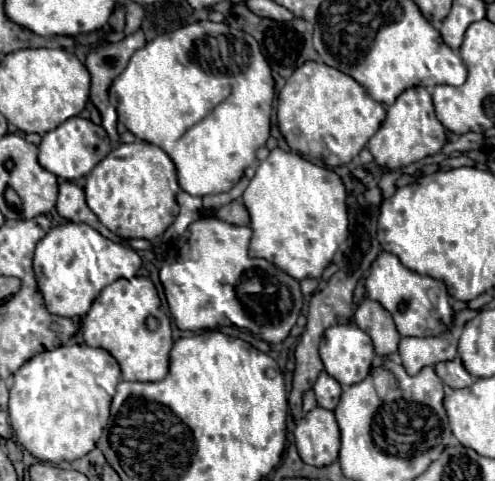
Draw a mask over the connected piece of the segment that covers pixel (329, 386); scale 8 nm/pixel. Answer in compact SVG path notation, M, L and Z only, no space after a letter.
M325 371L319 375L317 383L313 385L313 391L315 391L315 397L317 397L317 405L323 407L323 409L331 411L339 403L341 385L331 375L327 375Z

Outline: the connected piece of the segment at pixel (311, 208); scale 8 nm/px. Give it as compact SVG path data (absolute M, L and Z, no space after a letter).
M273 149L243 193L251 215L251 255L275 263L295 279L319 279L347 235L347 205L341 179L295 153Z

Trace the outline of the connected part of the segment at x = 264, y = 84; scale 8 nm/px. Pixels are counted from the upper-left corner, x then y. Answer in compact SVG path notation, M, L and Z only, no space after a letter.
M197 21L191 23L191 25L185 25L171 32L167 32L159 35L157 39L149 41L145 47L141 47L129 61L127 69L113 81L111 85L111 103L115 105L117 109L117 115L119 115L119 121L141 141L147 141L147 143L153 143L157 147L161 147L163 151L167 151L167 155L173 159L175 167L177 167L177 177L179 177L179 185L183 191L187 191L189 195L195 195L195 197L203 197L203 195L213 195L213 193L223 193L223 191L229 191L245 173L245 169L255 161L255 153L259 147L263 147L269 139L269 133L271 133L271 111L273 111L273 95L275 95L275 81L273 81L273 75L271 75L271 69L267 67L267 61L263 57L263 53L259 51L259 47L255 47L251 43L249 47L249 59L243 59L243 71L237 73L237 75L207 75L207 71L199 65L199 63L187 63L187 59L191 59L191 53L197 49L197 41L199 39L207 39L207 37L219 37L219 35L225 35L229 37L229 27L223 27L219 23L211 21Z

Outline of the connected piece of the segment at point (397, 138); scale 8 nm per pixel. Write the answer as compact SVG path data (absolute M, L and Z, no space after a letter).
M411 87L403 91L399 99L387 109L387 119L383 121L381 129L369 139L367 149L371 151L379 167L393 171L439 153L445 143L447 131L435 115L431 95L427 93L425 87Z

